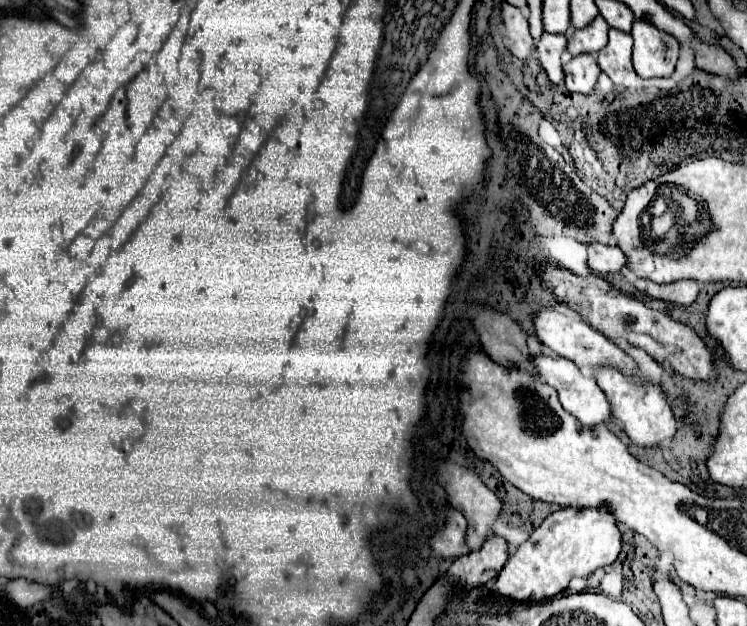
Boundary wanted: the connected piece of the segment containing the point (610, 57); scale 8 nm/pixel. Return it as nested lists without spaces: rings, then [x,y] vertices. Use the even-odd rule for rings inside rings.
[[[612,28],[608,44],[598,52],[598,66],[602,68],[602,72],[610,76],[610,80],[616,86],[622,86],[622,88],[656,86],[658,90],[672,90],[676,86],[672,78],[658,78],[658,80],[640,78],[632,68],[630,54],[632,54],[632,36]]]

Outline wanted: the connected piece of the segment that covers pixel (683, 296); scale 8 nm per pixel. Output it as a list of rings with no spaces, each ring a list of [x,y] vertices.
[[[636,280],[634,282],[636,290],[640,290],[642,294],[654,298],[654,300],[664,300],[664,302],[672,302],[678,306],[690,306],[696,298],[698,298],[698,282],[696,280],[678,280],[678,282],[670,282],[670,284],[656,284],[650,280]]]

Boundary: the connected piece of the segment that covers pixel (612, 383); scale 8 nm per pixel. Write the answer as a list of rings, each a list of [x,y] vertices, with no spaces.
[[[600,366],[594,372],[594,378],[598,386],[604,390],[604,394],[610,398],[610,404],[614,406],[614,416],[624,424],[624,430],[634,444],[650,448],[650,446],[656,446],[660,440],[672,438],[676,434],[676,420],[674,420],[672,408],[668,406],[660,386],[642,384],[638,378],[630,374],[622,374],[612,366]]]

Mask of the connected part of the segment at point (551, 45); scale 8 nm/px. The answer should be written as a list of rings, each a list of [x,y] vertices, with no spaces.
[[[544,32],[540,42],[536,42],[536,54],[542,68],[546,70],[548,78],[554,84],[564,84],[564,70],[560,56],[566,50],[568,40],[564,34],[548,34]]]

